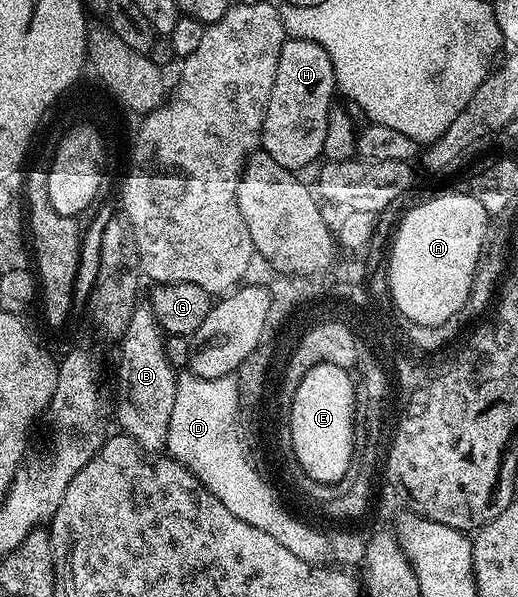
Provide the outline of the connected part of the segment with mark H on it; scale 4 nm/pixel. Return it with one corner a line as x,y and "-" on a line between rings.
296,37
287,39
277,59
276,79
265,111
262,152
277,159
281,167
292,171
303,171
299,169
306,165
314,166
323,157
326,127
334,97
337,97
337,86
329,51
312,41

